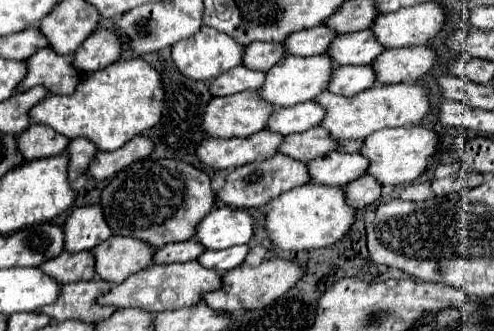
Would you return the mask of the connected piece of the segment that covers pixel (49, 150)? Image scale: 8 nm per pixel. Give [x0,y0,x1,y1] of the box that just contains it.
[17,123,69,161]

